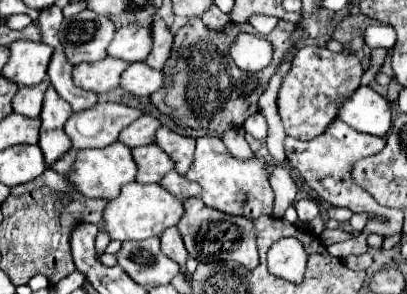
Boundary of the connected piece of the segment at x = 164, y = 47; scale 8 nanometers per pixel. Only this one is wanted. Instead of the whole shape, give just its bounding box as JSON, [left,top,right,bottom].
[144,17,174,69]

